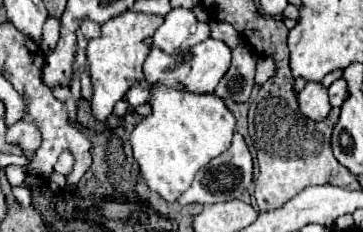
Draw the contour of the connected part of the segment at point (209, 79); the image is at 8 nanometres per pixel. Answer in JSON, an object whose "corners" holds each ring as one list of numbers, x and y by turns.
{"corners":[[206,39,176,55,168,55,160,49,152,49,144,61,144,79,148,81,148,85,162,83,174,89,196,93,196,95,212,93,214,87,218,85,218,79,222,79,222,75,230,67,230,55,232,51,222,41,216,41,216,39]]}

